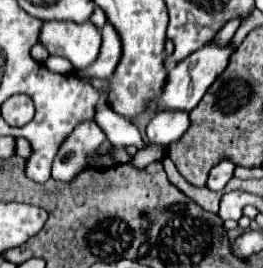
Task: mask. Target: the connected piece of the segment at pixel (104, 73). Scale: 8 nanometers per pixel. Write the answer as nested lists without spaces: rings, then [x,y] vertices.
[[[105,23],[105,27],[101,29],[101,53],[97,57],[97,61],[89,67],[85,67],[83,71],[73,69],[73,75],[77,77],[77,73],[89,73],[89,77],[101,77],[101,79],[109,79],[119,63],[121,57],[121,41],[117,31],[113,29],[113,25]]]

